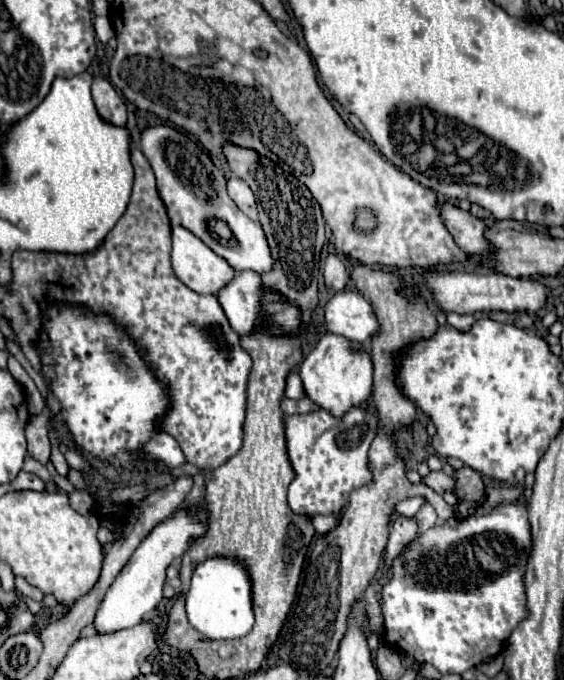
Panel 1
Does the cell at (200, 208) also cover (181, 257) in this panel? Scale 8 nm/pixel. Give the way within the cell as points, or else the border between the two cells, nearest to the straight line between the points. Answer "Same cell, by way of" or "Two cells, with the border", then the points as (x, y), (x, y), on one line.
Two cells, with the border (172, 226), (183, 226), (191, 231), (193, 235), (199, 237), (217, 255), (226, 259), (227, 263), (235, 269), (236, 273)

